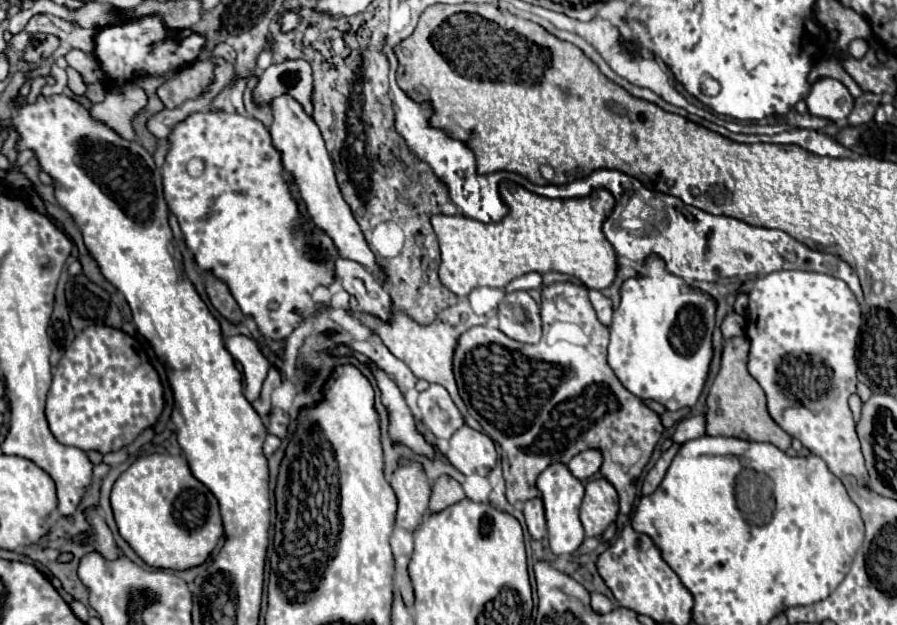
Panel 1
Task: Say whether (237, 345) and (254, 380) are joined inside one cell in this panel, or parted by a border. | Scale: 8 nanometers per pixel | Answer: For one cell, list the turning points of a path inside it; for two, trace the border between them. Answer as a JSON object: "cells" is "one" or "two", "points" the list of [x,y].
{"cells":"one","points":[[250,374]]}

